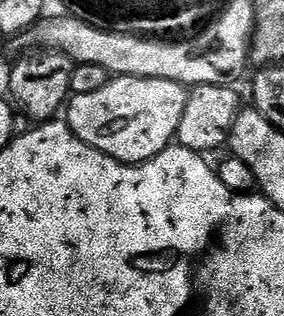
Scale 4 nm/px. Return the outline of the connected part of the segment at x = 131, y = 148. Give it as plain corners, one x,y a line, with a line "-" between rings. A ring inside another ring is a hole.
118,76
109,79
102,90
72,96
66,104
66,122
86,146
94,146
123,164
141,164
162,154
175,141
188,94
185,85
166,82
166,78

